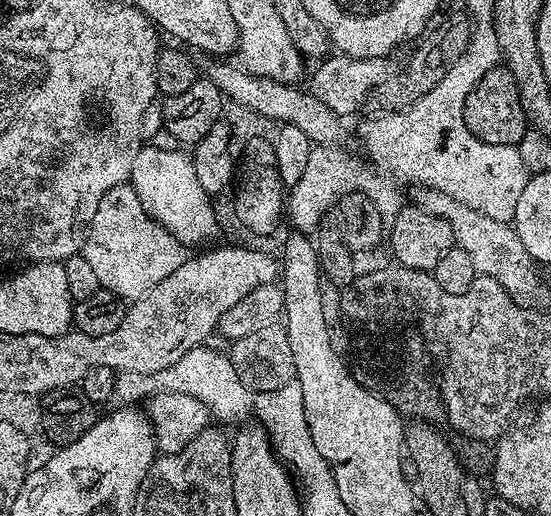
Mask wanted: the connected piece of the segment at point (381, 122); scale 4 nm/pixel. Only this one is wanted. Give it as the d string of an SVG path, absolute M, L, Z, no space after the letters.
M451 66L446 74L428 93L414 101L403 110L382 112L375 115L366 126L366 156L372 161L366 164L360 158L351 158L344 150L336 150L332 144L313 145L310 160L306 163L306 172L302 172L302 180L290 187L286 198L286 218L293 222L300 232L312 232L325 221L324 213L335 207L336 201L347 194L364 194L378 208L378 212L386 220L396 217L404 204L402 187L425 188L444 192L466 207L482 212L499 222L511 223L514 208L518 204L518 196L522 196L522 188L526 188L530 171L522 164L522 156L515 146L502 144L486 144L475 138L466 127L466 98L486 76L484 66Z

